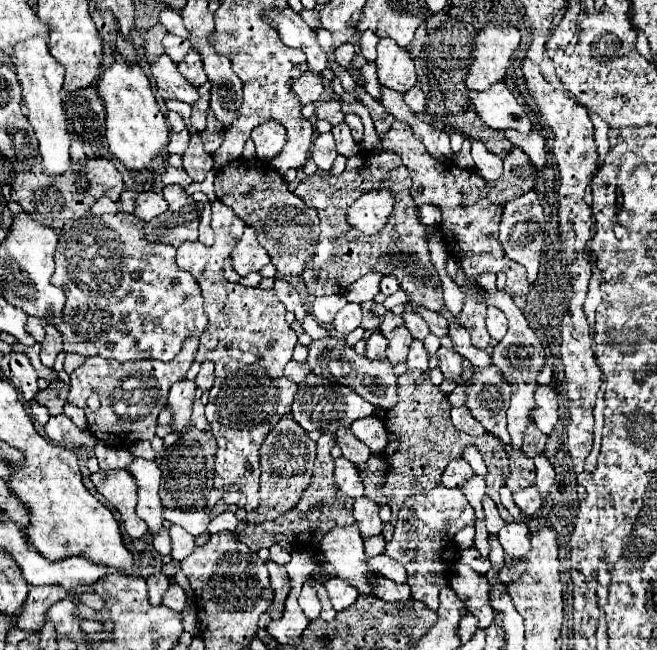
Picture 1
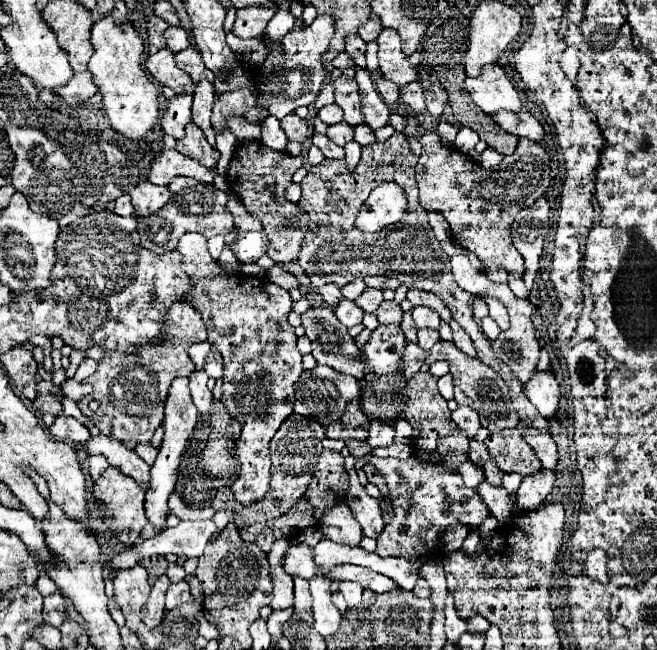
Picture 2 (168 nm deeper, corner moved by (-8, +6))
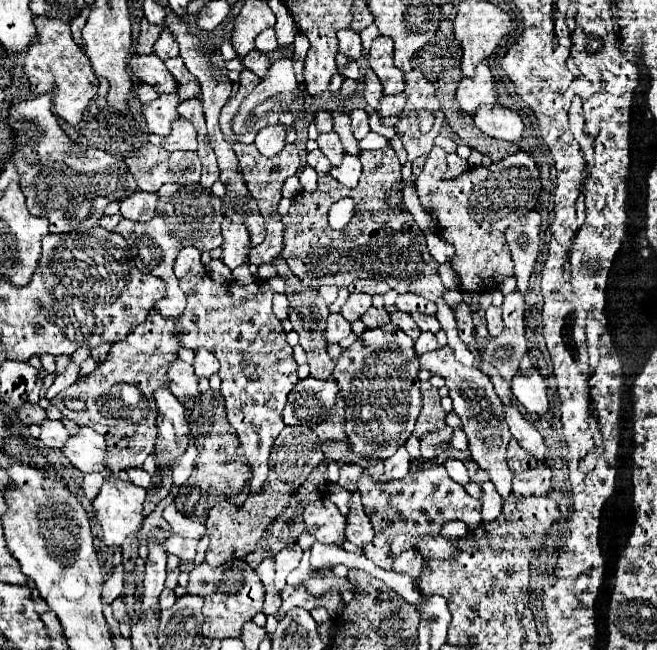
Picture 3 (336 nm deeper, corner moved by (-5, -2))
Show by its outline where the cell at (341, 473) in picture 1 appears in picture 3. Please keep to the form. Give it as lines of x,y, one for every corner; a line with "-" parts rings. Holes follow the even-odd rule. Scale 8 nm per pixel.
344,464
344,466
340,468
340,480
338,480
338,484
340,484
342,488
346,488
348,492
354,492
360,474
362,474
362,468
360,468
358,464

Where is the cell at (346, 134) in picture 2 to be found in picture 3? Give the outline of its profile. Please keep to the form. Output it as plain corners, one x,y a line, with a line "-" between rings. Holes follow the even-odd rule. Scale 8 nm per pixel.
328,132
328,134
320,134
318,136
318,148
326,154
326,158
330,160
332,166
340,166
342,158
344,158
344,148
340,142
340,136
336,132

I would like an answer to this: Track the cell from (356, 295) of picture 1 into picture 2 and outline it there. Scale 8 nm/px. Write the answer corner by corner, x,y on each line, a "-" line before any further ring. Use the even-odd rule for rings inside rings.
353,280
353,282
349,282
349,284
345,284
345,286
341,288
341,296
343,296
345,300
355,300
363,290
365,290
363,280

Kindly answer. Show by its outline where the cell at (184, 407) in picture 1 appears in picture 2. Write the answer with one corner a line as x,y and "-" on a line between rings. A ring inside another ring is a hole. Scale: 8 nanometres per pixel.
177,378
173,380
171,388
169,388
169,396
165,400
165,420
163,420
163,430
165,430
165,436
163,436
163,444
159,448
159,454
157,454
157,460
155,464
151,466
151,478
149,478
149,488
147,488
147,494
145,494
145,514
147,514
147,520
153,524
155,530
163,532
167,528
167,498
171,496
173,488
175,488
175,482
177,482
177,468
183,460
183,454
185,454
185,444
187,444
187,438
189,434
193,432
195,424
197,424
197,408
195,404
191,402
191,396
189,396
189,380
187,378

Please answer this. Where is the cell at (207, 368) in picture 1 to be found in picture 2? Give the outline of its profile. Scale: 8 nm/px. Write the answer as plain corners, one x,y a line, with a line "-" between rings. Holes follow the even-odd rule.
211,350
211,352
207,354
205,372
207,372
211,378
221,378
221,374
223,374
223,360
221,360
221,354
219,354
217,350

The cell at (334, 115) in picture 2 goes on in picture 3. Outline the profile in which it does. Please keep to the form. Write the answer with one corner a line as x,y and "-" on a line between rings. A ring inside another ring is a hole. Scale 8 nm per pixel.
324,108
316,110
316,114
314,114
314,122
316,122
318,132
332,132
332,130
334,130
332,116
330,116
330,114
328,114

